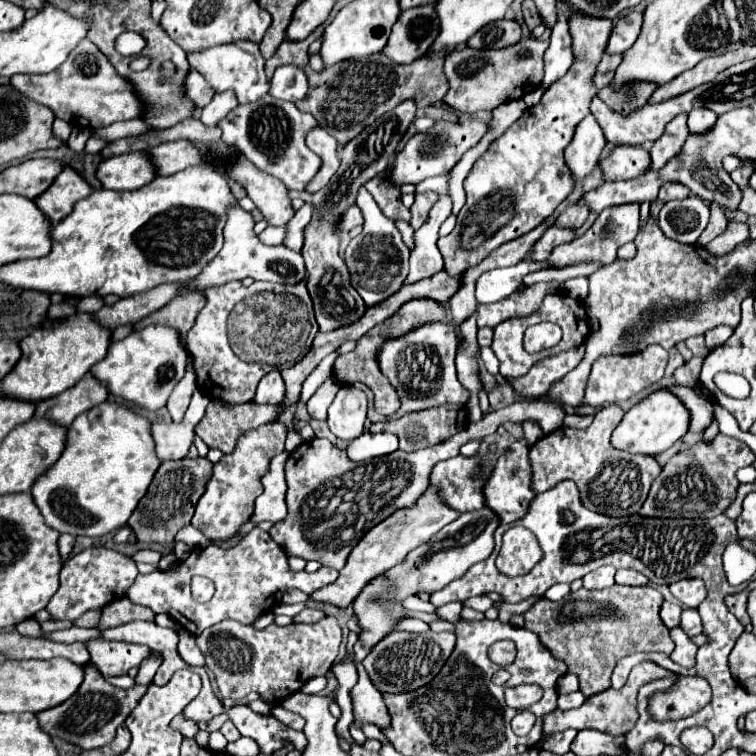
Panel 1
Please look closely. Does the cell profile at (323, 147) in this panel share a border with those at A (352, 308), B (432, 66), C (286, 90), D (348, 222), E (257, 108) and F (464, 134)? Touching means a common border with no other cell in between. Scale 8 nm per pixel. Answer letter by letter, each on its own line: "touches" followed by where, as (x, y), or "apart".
A: touches (331, 177)
B: touches (331, 135)
C: apart
D: apart
E: touches (314, 153)
F: apart

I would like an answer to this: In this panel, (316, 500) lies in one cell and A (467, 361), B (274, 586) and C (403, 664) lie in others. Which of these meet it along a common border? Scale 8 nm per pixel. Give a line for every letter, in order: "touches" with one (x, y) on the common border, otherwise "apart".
A: touches (477, 420)
B: touches (278, 543)
C: apart

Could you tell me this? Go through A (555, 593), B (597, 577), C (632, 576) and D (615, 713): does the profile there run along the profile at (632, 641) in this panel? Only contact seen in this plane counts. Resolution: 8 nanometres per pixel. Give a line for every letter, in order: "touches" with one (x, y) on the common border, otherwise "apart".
A: touches (557, 600)
B: touches (598, 588)
C: touches (630, 585)
D: touches (598, 692)

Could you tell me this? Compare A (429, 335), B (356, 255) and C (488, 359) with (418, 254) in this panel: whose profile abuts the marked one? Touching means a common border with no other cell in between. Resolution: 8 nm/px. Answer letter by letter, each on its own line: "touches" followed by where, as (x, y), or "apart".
A: apart
B: touches (408, 269)
C: apart

